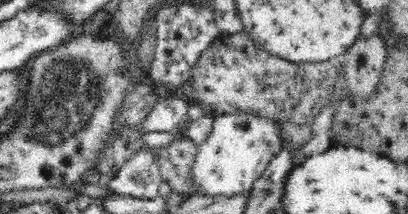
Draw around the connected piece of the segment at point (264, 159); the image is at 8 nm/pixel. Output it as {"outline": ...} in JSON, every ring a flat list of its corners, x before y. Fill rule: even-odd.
{"outline":[[241,110,214,114,211,136,198,146,198,158,193,171,197,194,235,196,241,192,251,192,255,180,261,177,271,162,287,148,286,136,285,122,274,117]]}

